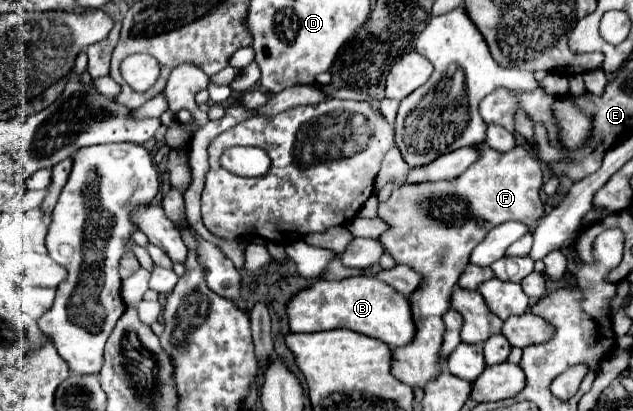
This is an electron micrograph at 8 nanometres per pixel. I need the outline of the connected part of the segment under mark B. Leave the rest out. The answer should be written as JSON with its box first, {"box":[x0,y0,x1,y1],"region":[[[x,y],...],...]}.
{"box":[285,276,415,348],"region":[[[373,276],[317,280],[309,288],[303,288],[295,296],[291,296],[291,300],[285,304],[285,314],[291,332],[321,332],[347,328],[377,338],[391,348],[409,344],[415,334],[407,298]]]}

